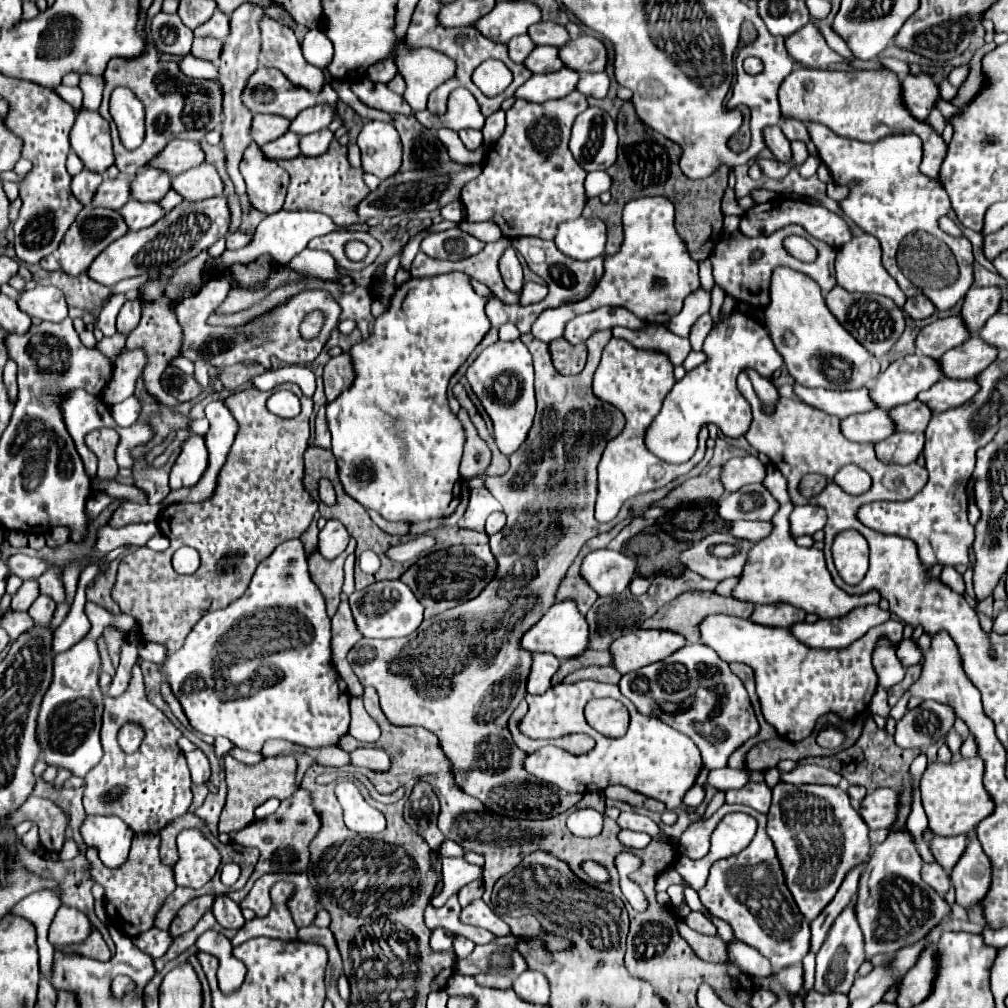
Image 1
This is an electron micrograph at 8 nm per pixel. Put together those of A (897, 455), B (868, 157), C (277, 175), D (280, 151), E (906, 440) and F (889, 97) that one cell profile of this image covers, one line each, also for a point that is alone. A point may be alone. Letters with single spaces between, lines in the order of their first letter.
A E
B
C
D
F

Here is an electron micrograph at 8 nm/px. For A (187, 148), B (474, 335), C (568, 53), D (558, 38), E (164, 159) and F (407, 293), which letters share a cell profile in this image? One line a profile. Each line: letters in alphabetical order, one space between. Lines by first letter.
A E
B F
C
D

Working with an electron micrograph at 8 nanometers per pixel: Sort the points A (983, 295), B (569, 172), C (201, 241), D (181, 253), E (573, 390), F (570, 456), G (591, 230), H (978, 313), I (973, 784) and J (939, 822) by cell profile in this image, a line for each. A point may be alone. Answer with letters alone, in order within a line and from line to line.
A H
B
C D
E F
G
I J

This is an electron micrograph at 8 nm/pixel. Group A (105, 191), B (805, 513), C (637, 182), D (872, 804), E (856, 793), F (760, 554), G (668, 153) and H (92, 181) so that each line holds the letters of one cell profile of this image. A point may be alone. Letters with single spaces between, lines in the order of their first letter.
A
B
C G
D
E
F
H

